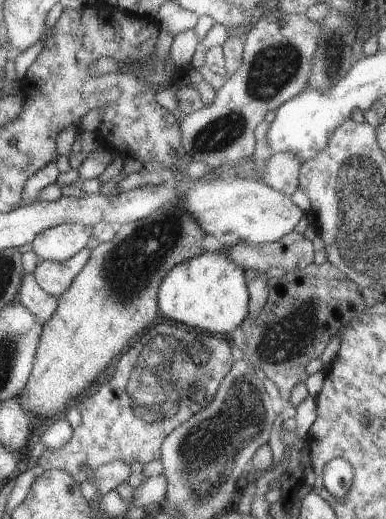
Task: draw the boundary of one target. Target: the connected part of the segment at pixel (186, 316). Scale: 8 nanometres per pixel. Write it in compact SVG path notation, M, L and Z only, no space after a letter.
M225 249L215 250L214 252L202 252L196 257L191 257L188 261L182 261L178 265L174 265L170 269L170 273L164 277L162 283L160 284L159 294L158 294L158 307L160 311L160 316L163 319L168 319L172 321L178 321L178 323L184 323L184 325L190 325L190 327L197 328L198 330L205 331L206 333L211 333L212 335L225 337L227 338L231 331L234 331L239 325L242 325L242 322L249 315L249 301L250 294L248 291L248 284L246 284L246 275L244 275L244 269L240 265L236 265L232 259L228 259L228 255L224 253Z

